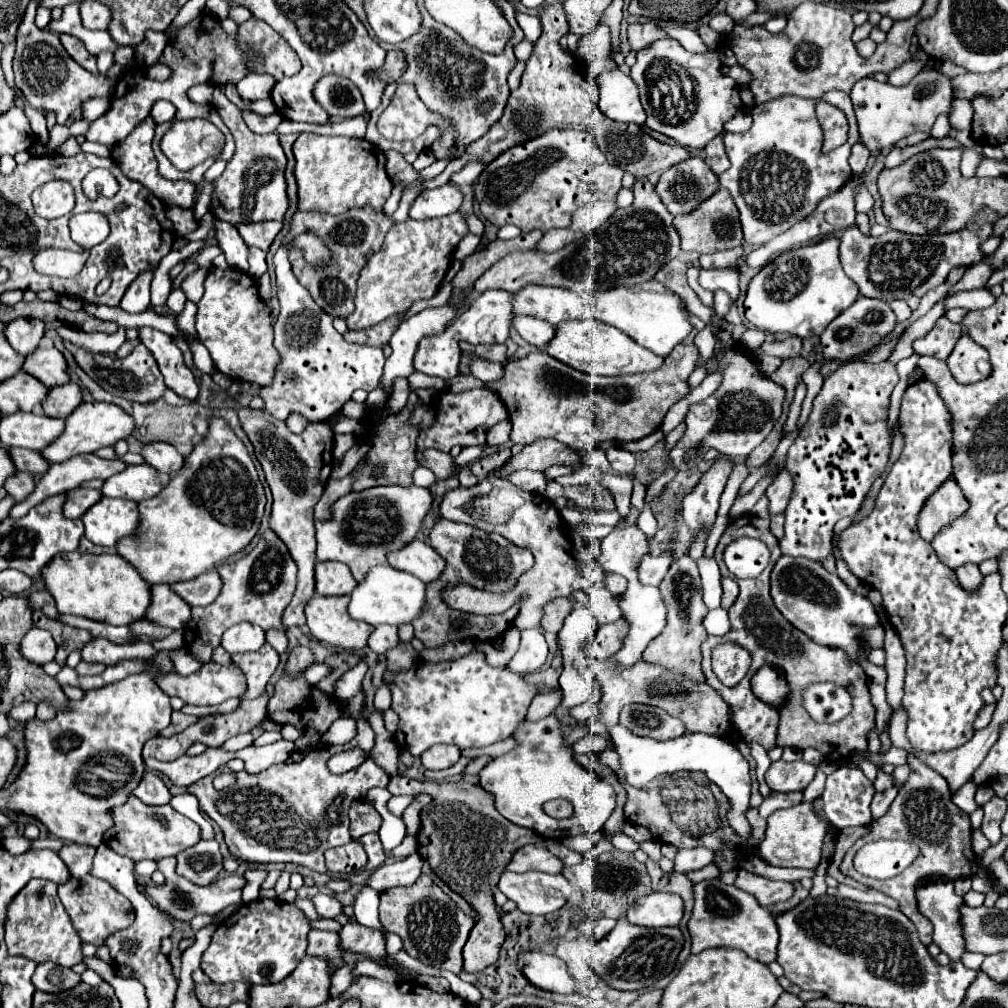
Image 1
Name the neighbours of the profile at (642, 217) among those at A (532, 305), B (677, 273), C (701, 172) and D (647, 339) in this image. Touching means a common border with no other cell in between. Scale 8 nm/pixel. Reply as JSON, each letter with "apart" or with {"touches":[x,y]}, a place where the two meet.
{"A":{"touches":[528,285]},"B":{"touches":[664,264]},"C":{"touches":[661,200]},"D":{"touches":[624,285]}}

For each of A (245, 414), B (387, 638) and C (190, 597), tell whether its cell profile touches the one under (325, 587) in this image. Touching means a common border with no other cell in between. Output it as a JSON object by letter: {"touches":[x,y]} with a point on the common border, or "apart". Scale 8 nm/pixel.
{"A":{"touches":[314,577]},"B":"apart","C":"apart"}

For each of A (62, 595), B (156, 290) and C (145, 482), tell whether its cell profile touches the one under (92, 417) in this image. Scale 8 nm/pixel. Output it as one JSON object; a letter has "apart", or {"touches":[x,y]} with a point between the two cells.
{"A":"apart","B":"apart","C":"apart"}

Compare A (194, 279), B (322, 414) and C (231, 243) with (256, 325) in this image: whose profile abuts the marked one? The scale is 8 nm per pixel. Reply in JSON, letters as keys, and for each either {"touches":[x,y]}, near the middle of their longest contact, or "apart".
{"A":{"touches":[203,286]},"B":{"touches":[277,354]},"C":{"touches":[237,268]}}

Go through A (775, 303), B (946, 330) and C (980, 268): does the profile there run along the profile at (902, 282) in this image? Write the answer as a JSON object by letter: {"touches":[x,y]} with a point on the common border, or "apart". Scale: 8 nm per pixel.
{"A":{"touches":[844,270]},"B":"apart","C":{"touches":[975,263]}}

